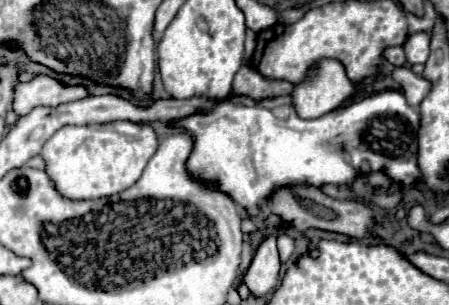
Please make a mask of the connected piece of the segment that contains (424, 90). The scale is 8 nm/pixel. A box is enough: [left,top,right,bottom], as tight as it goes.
[394,68,432,108]

